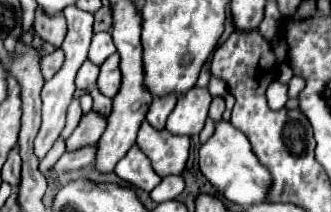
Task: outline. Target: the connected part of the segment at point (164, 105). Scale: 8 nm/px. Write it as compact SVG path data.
M173 92L167 96L153 96L153 104L149 106L149 112L147 112L147 122L155 128L165 128L165 120L173 112L175 102L177 102L177 96Z

